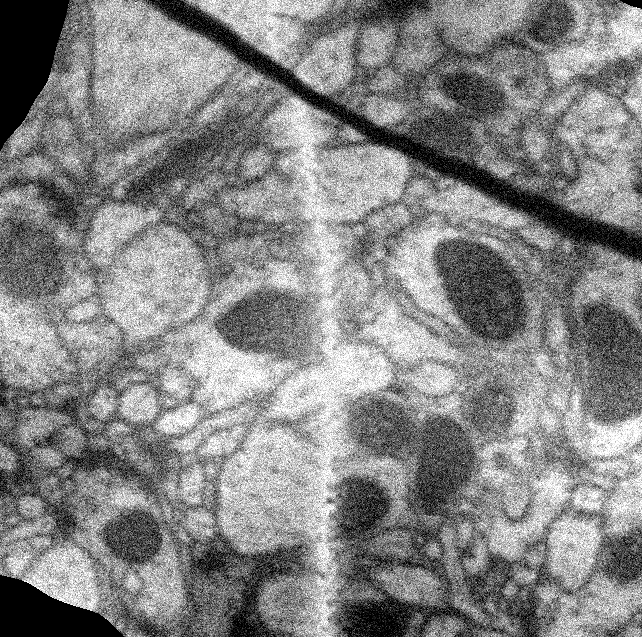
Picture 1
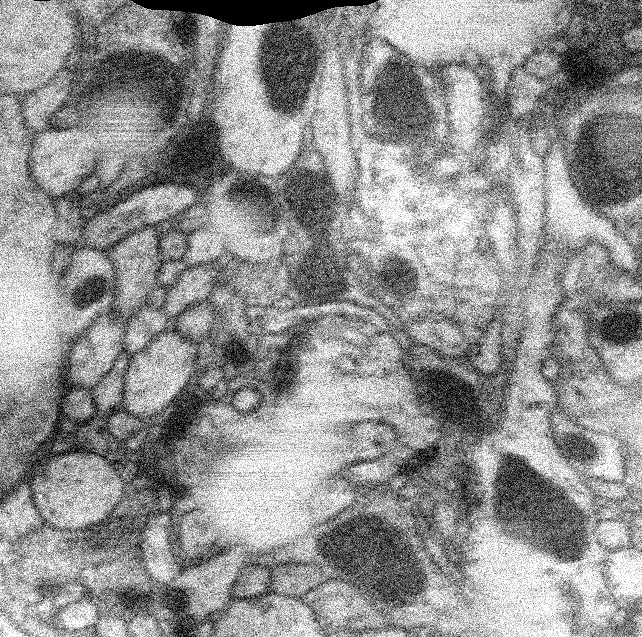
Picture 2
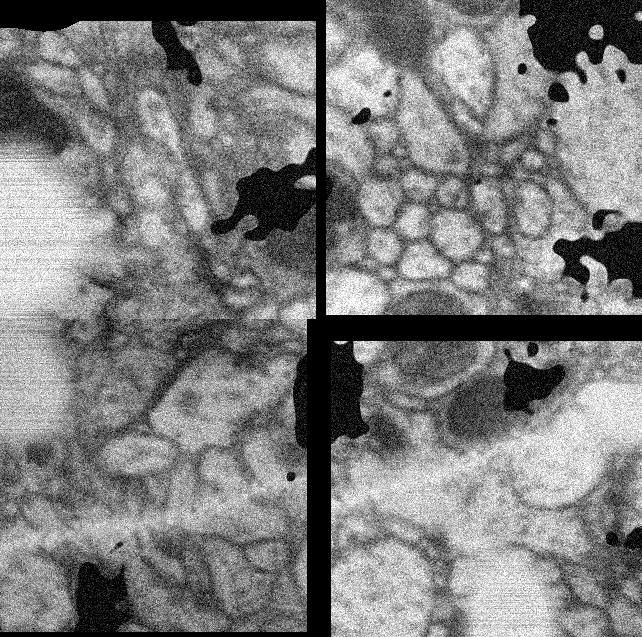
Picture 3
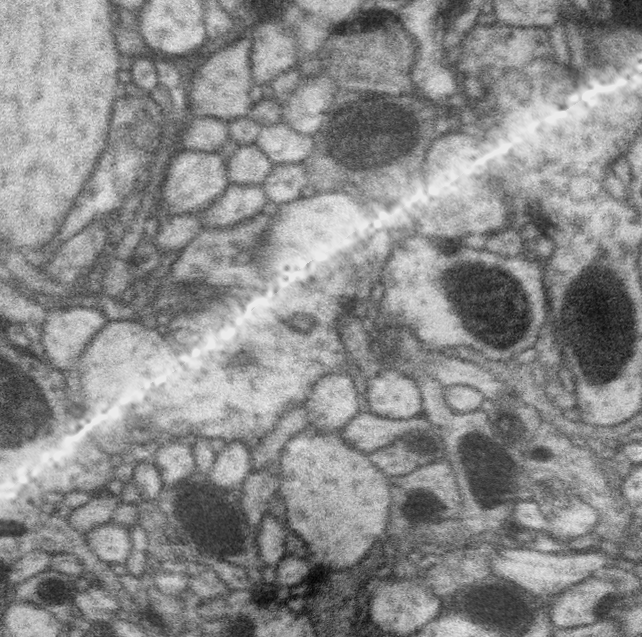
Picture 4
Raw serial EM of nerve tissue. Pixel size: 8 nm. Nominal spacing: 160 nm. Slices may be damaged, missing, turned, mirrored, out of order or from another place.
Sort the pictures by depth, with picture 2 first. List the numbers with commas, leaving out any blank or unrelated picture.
2, 1, 4, 3

